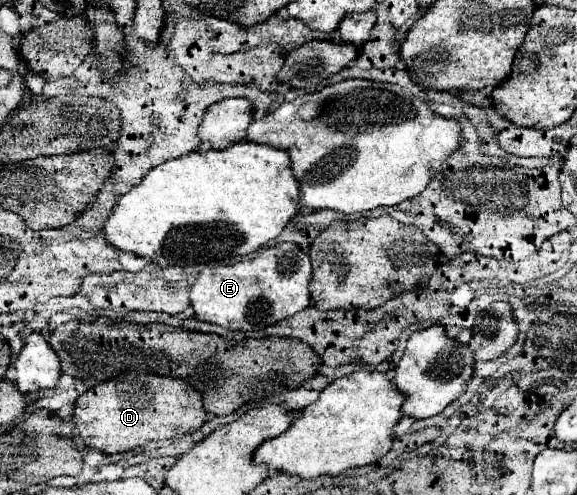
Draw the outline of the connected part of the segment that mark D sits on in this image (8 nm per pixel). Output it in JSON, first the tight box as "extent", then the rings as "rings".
{"extent":[76,373,208,453],"rings":[[[122,373],[116,379],[98,383],[76,399],[76,425],[82,441],[88,447],[104,453],[122,453],[142,447],[150,441],[172,439],[176,435],[198,431],[208,413],[202,405],[202,395],[180,379],[142,373]]]}

